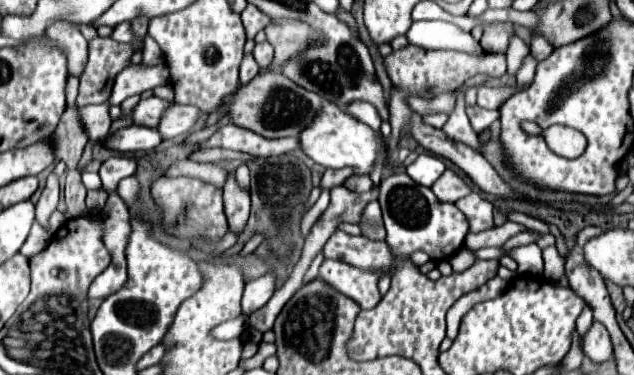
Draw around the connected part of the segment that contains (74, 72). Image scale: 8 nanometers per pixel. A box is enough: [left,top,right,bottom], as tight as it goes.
[45,20,87,108]

